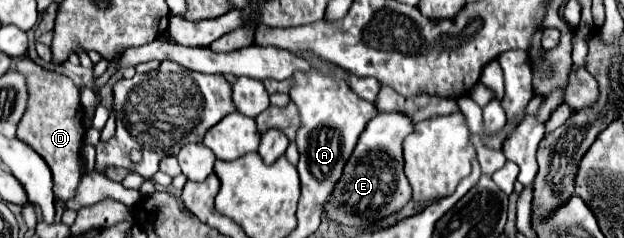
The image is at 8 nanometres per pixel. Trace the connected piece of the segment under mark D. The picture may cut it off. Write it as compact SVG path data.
M29 57L17 61L17 71L27 75L27 85L29 85L29 107L19 123L17 137L23 139L23 143L27 143L31 149L35 149L49 165L55 183L53 187L55 199L69 201L75 197L77 187L85 175L81 147L87 129L83 123L79 87L67 75L43 69L37 63L33 63Z

